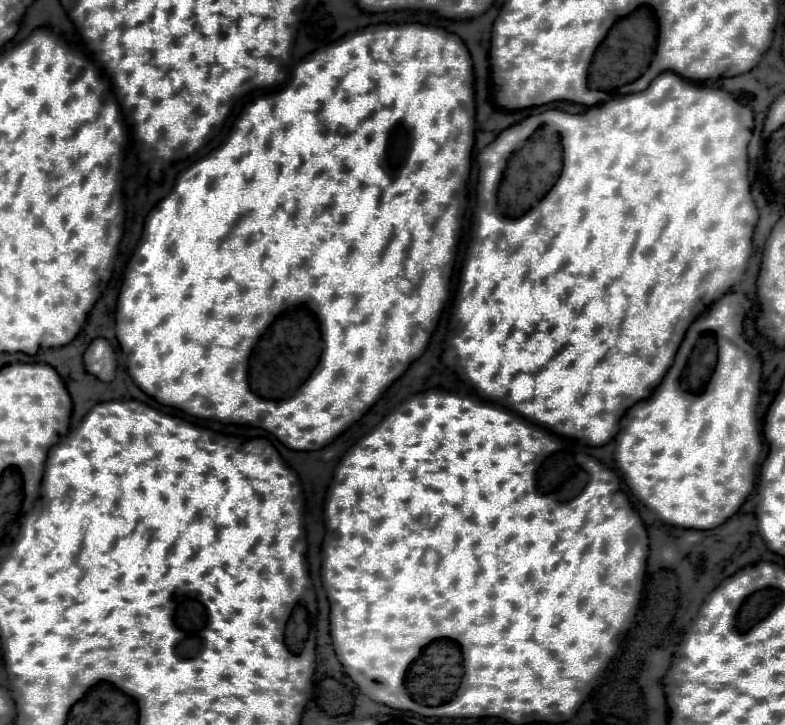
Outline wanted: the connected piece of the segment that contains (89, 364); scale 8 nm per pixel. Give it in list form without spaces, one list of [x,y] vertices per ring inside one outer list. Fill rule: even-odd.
[[[95,338],[83,354],[83,366],[101,382],[111,382],[115,376],[115,352],[103,338]]]

